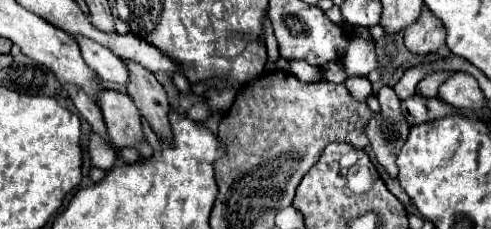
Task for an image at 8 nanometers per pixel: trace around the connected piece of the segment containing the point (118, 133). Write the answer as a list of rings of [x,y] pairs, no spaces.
[[[112,89],[100,91],[96,99],[110,141],[116,147],[134,147],[134,143],[142,137],[140,111],[136,109],[134,101],[126,93],[112,91]]]

